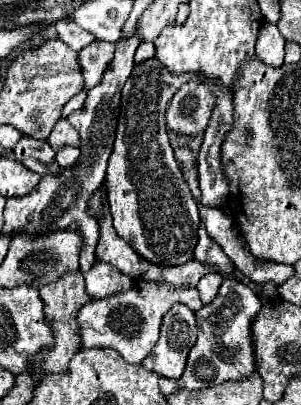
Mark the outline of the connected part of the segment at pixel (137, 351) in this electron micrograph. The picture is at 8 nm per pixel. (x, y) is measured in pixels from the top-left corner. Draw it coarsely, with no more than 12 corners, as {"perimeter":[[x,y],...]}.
{"perimeter":[[137,283],[87,301],[75,315],[81,347],[111,347],[141,363],[177,301],[195,287]]}

